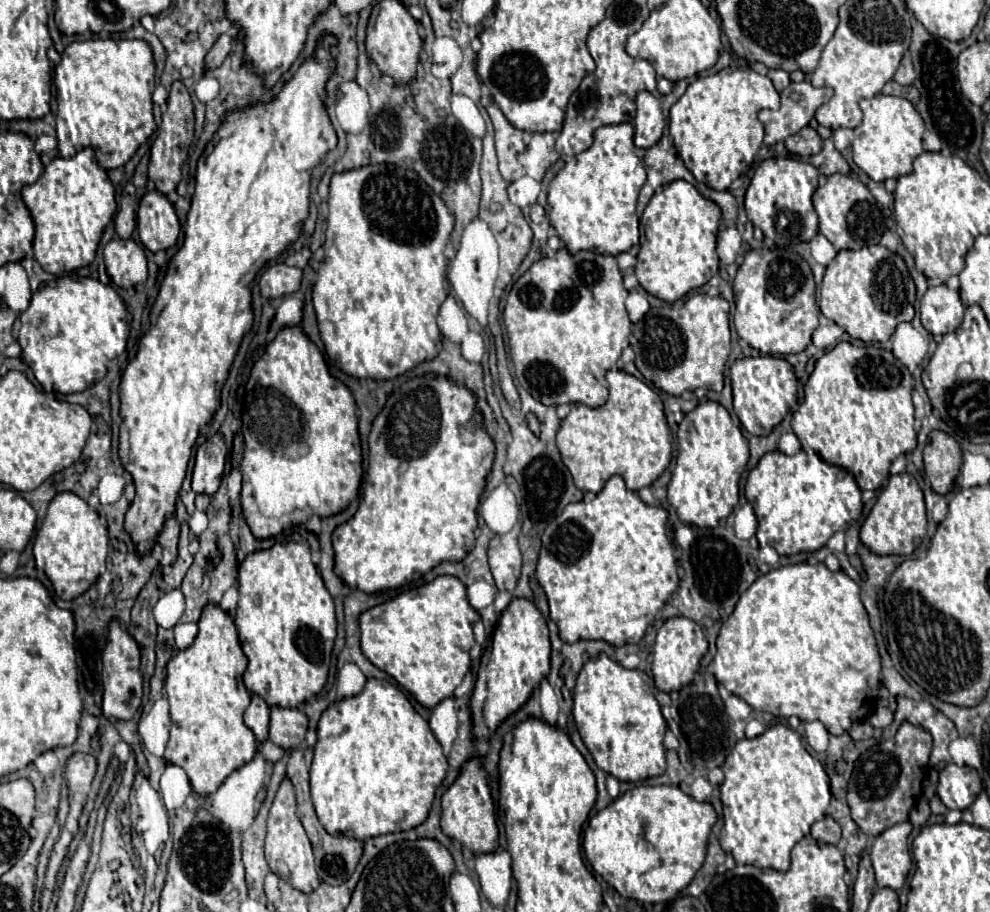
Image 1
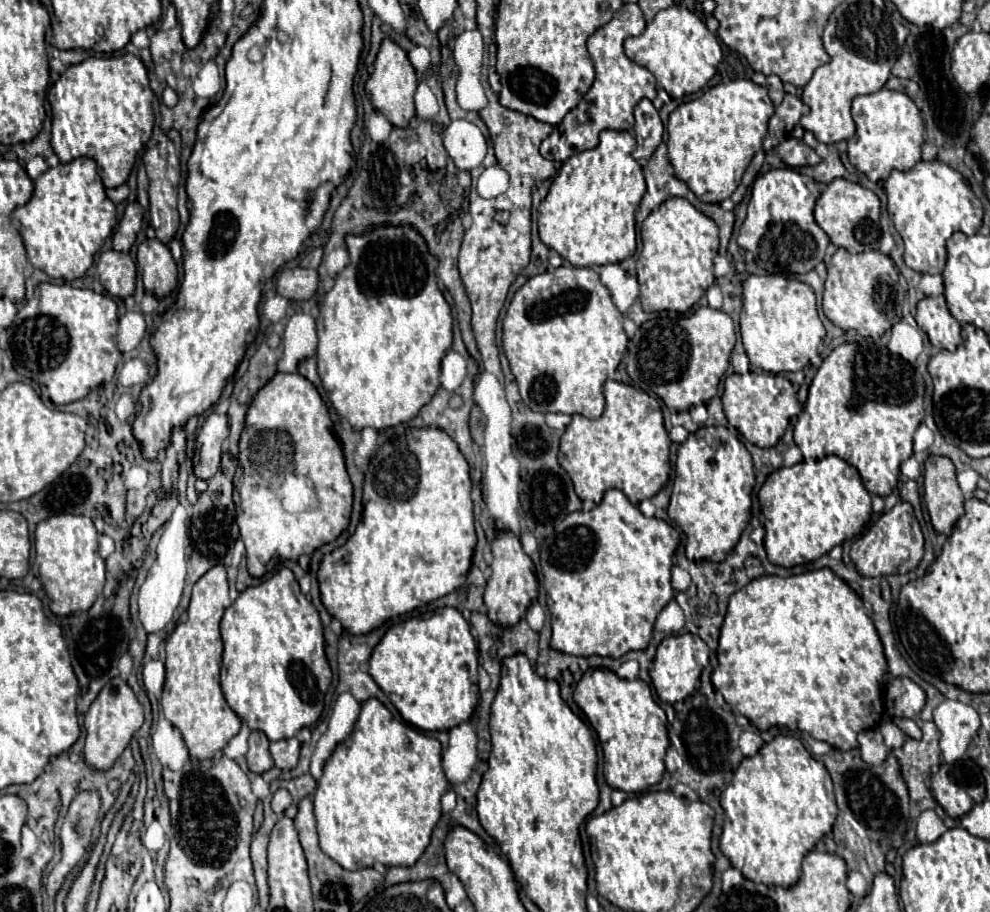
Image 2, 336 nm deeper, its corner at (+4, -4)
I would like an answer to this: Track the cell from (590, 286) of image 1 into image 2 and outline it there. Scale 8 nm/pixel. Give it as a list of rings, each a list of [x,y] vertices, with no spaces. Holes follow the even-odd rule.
[[[564,263],[554,269],[554,273],[546,271],[530,277],[514,293],[502,321],[502,350],[510,361],[522,401],[538,413],[554,411],[566,415],[580,413],[588,419],[600,417],[604,411],[602,385],[613,378],[628,345],[622,317],[624,315],[612,303],[610,291],[600,283],[600,275],[592,267],[574,267]]]

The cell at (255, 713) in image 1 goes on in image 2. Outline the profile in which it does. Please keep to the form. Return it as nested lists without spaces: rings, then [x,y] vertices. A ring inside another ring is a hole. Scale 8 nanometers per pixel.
[[[252,731],[250,733],[250,739],[248,739],[248,753],[246,753],[246,761],[248,761],[248,769],[254,771],[254,773],[264,773],[268,771],[274,761],[270,757],[270,751],[268,751],[268,737],[262,733],[262,731]]]

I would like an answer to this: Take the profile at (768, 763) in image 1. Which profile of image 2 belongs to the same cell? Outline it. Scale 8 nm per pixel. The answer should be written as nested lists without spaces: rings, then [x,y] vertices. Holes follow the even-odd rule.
[[[778,735],[766,743],[756,755],[744,757],[734,773],[732,783],[722,791],[720,805],[726,813],[724,831],[720,837],[720,851],[730,859],[732,867],[754,883],[790,887],[802,873],[802,859],[814,849],[816,841],[832,831],[838,807],[834,801],[832,779],[826,767],[816,761],[800,739]]]

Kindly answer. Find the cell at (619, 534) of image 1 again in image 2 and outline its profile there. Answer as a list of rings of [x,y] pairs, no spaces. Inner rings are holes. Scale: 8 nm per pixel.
[[[620,489],[606,491],[602,503],[592,511],[570,513],[558,523],[556,539],[552,533],[540,545],[540,565],[544,575],[542,587],[548,593],[552,649],[580,657],[602,655],[614,659],[620,659],[628,651],[646,649],[658,613],[674,599],[670,569],[678,541],[680,533],[676,527],[656,517],[644,517]]]

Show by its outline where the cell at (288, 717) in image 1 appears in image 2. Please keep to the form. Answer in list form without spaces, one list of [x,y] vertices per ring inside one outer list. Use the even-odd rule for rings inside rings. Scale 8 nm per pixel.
[[[296,737],[274,741],[274,743],[270,743],[270,753],[272,753],[276,767],[280,767],[282,771],[288,771],[288,769],[296,767],[296,763],[298,763],[300,741]]]

